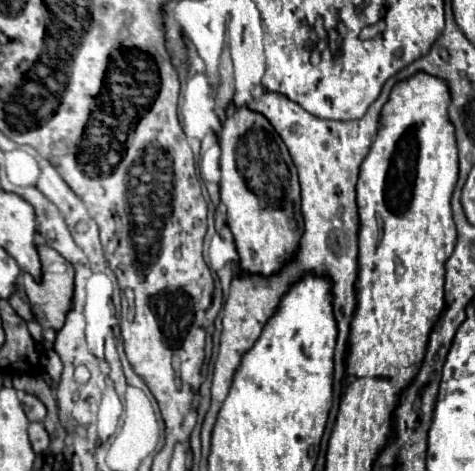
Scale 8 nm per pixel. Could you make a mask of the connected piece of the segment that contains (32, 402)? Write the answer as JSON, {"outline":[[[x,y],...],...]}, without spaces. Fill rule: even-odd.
{"outline":[[[20,393],[20,401],[22,401],[22,407],[24,407],[24,413],[26,413],[28,421],[38,421],[38,423],[44,421],[44,417],[46,417],[46,407],[44,407],[34,395]]]}

